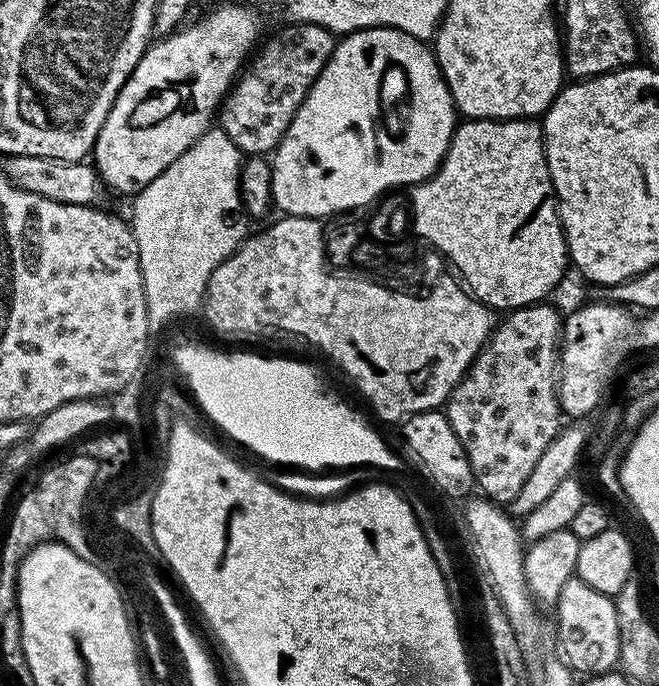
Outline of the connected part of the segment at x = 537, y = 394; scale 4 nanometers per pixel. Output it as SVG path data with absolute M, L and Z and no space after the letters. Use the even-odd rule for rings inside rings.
M541 302L538 304L527 304L525 308L514 308L507 313L504 321L497 323L493 327L492 333L488 336L488 341L484 343L484 348L474 358L474 362L469 366L468 372L454 386L454 390L448 395L446 401L446 415L454 434L458 434L458 442L462 442L462 450L466 450L466 458L470 458L470 470L477 489L481 488L483 495L491 500L493 504L501 506L511 505L514 498L518 498L518 490L522 490L526 478L530 478L530 473L534 471L534 465L538 463L538 458L546 454L546 446L561 431L560 416L560 397L558 395L558 365L560 362L560 333L562 331L561 313L556 313L551 308L551 303Z

